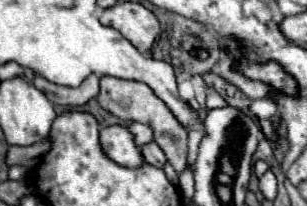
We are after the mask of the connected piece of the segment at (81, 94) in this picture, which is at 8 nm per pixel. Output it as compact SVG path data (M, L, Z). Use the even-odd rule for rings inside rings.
M95 74L87 76L87 80L83 80L81 86L77 88L69 88L69 86L59 86L53 84L49 80L45 80L43 76L35 76L33 80L35 88L39 88L43 94L47 94L49 102L53 104L61 104L61 106L83 106L89 100L93 100L99 94L99 78Z

